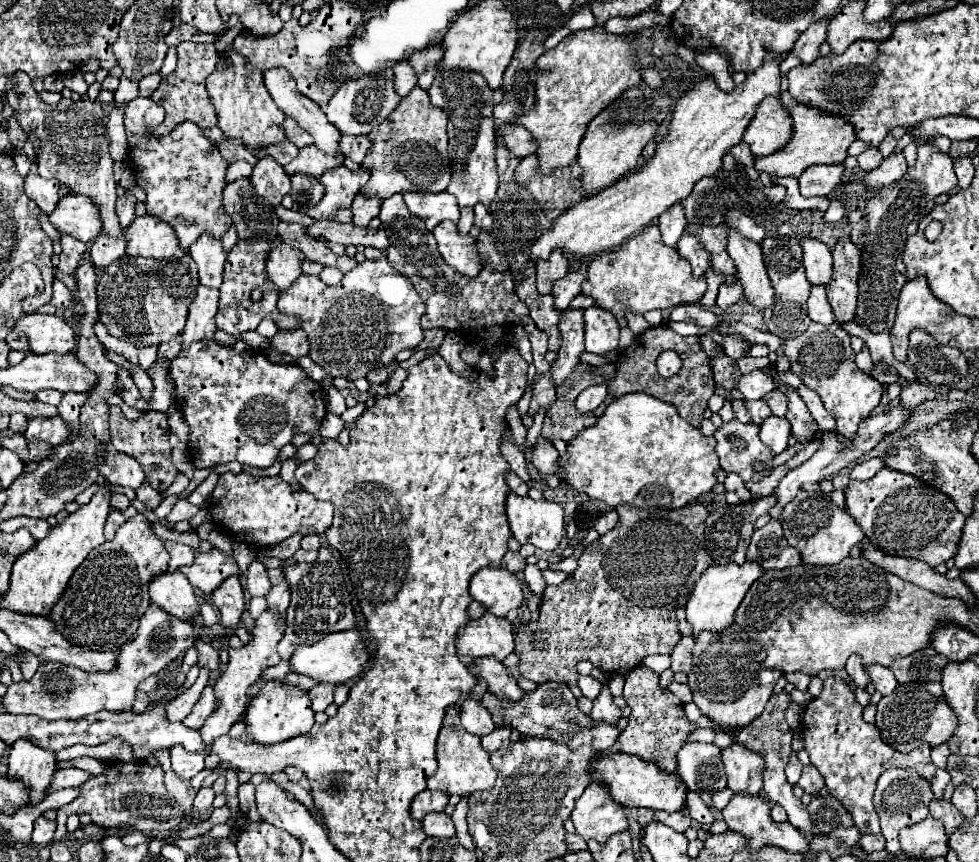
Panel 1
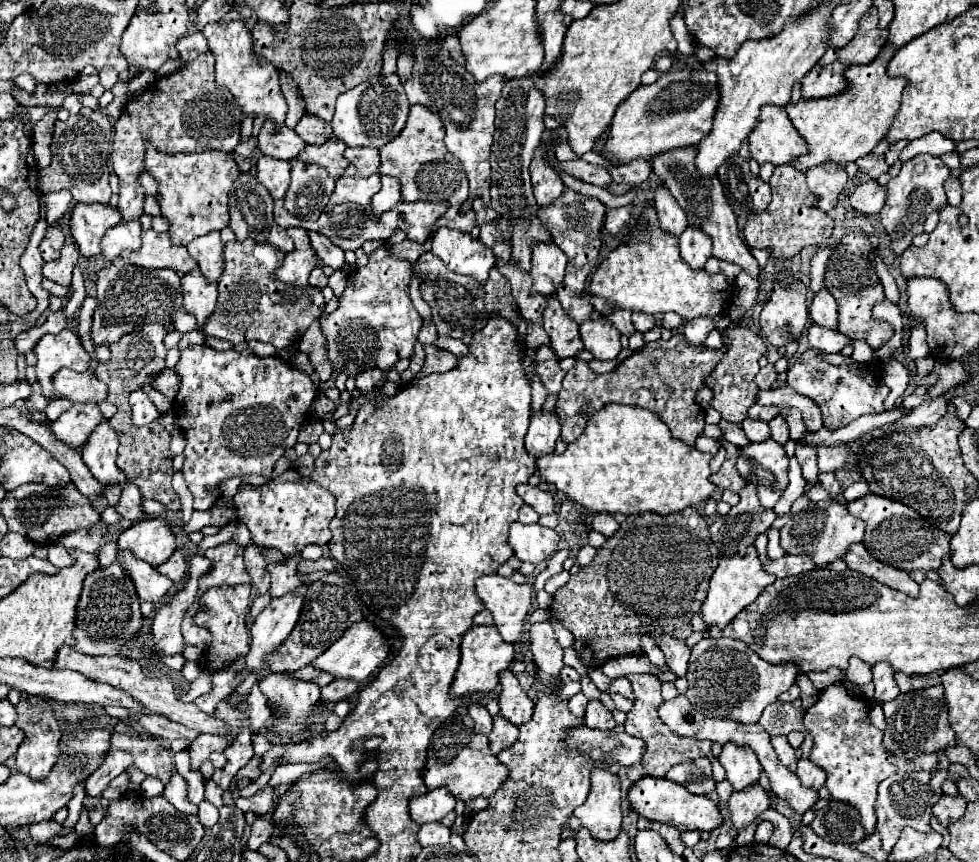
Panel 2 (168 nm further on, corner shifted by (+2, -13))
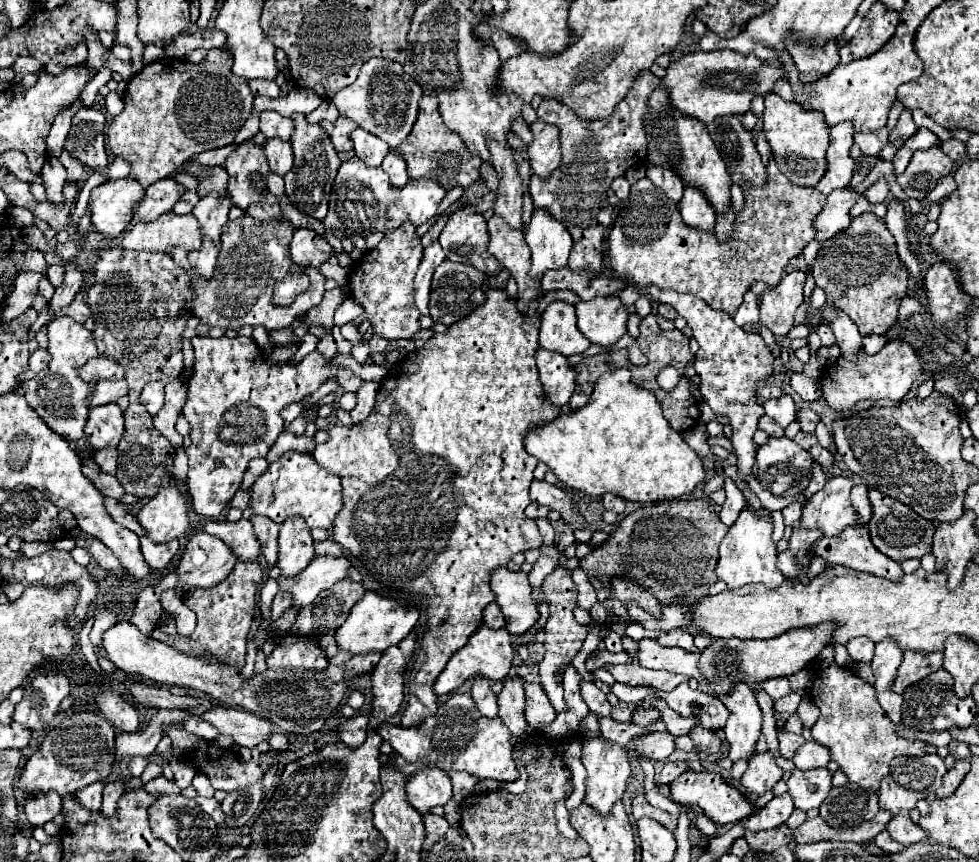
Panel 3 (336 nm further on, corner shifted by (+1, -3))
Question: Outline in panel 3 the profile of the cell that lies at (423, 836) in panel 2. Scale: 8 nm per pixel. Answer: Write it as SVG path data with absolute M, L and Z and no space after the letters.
M427 813L423 815L423 825L425 825L425 831L427 833L433 833L433 835L443 835L447 833L449 829L449 823L445 817L439 817L435 813Z

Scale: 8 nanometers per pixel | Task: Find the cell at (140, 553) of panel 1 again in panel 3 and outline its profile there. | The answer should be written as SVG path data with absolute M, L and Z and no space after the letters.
M171 485L161 487L159 493L139 509L135 519L143 527L147 539L153 543L167 543L187 531L187 511L187 499L177 491L175 485Z

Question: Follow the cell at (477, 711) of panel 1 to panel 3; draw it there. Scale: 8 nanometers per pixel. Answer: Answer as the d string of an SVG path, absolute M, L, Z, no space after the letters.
M485 677L475 679L471 695L473 695L473 701L483 717L489 717L489 719L497 717L497 697L493 695L491 683Z

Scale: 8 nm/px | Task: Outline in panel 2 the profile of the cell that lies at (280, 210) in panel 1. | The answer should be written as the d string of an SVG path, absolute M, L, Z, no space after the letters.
M288 229L292 239L298 239L294 251L286 253L282 267L276 271L276 277L292 287L306 287L310 271L318 265L318 255L314 253L306 229Z

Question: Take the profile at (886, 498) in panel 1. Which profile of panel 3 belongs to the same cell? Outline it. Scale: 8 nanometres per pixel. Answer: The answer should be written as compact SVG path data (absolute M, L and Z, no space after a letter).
M869 489L869 501L873 507L873 515L867 523L869 535L873 545L885 553L887 557L895 559L895 561L905 561L905 559L921 559L923 555L931 553L931 543L933 543L933 535L935 535L935 525L923 517L919 517L911 507L907 507L905 503L899 503L897 499L883 495L877 489Z

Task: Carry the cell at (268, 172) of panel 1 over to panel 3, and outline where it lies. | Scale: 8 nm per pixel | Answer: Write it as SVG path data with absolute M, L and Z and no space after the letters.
M277 137L269 139L263 145L263 153L271 167L271 173L275 173L275 175L283 177L293 167L293 149L287 141L279 141Z

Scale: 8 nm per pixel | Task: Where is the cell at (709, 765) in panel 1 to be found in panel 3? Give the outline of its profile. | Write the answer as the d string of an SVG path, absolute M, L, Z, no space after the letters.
M667 761L665 767L663 767L663 771L661 771L661 775L659 775L659 783L661 785L671 783L675 777L679 777L681 773L685 773L687 769L689 769L689 763L687 761L675 761L675 763Z

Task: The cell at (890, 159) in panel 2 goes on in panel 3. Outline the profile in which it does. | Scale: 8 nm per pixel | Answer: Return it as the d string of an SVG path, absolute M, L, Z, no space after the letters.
M903 111L903 113L901 113L901 117L899 117L897 127L889 133L889 143L891 143L891 145L895 145L895 147L899 149L899 147L903 147L903 143L905 143L905 141L915 133L915 131L917 131L917 125L913 123L911 113Z

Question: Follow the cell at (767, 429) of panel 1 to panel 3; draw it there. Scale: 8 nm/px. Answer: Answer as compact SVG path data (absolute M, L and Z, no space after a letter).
M783 395L779 399L769 399L763 403L765 415L775 419L783 429L795 421L795 403L789 395Z

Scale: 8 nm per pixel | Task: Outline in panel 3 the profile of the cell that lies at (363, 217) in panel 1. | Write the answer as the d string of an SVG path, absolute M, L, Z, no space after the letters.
M389 151L387 153L387 157L383 159L383 165L381 167L389 175L393 187L403 187L409 181L407 171L405 171L405 161L395 151Z

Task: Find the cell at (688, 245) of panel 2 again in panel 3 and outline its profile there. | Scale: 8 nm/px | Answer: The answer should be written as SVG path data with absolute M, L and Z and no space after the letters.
M685 189L685 195L679 203L679 211L683 217L683 223L691 229L699 229L709 233L715 227L715 213L711 213L711 205L707 205L707 201L703 201L703 197L699 197L699 193L695 193L695 189Z

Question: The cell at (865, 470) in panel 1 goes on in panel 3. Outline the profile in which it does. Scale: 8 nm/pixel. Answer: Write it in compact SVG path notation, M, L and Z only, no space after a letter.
M853 485L851 489L851 503L861 517L861 525L865 525L871 517L871 503L867 499L867 491L869 491L867 485Z

